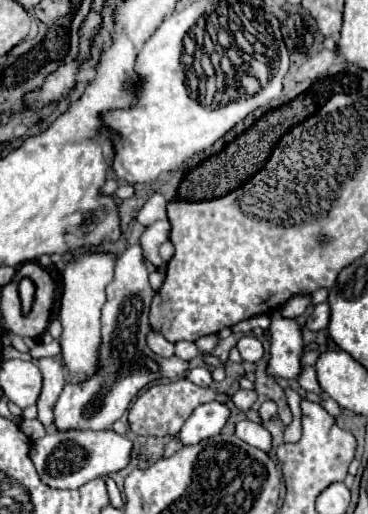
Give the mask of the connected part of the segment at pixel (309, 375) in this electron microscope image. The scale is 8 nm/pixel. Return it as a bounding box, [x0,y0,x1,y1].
[299,366,323,396]

